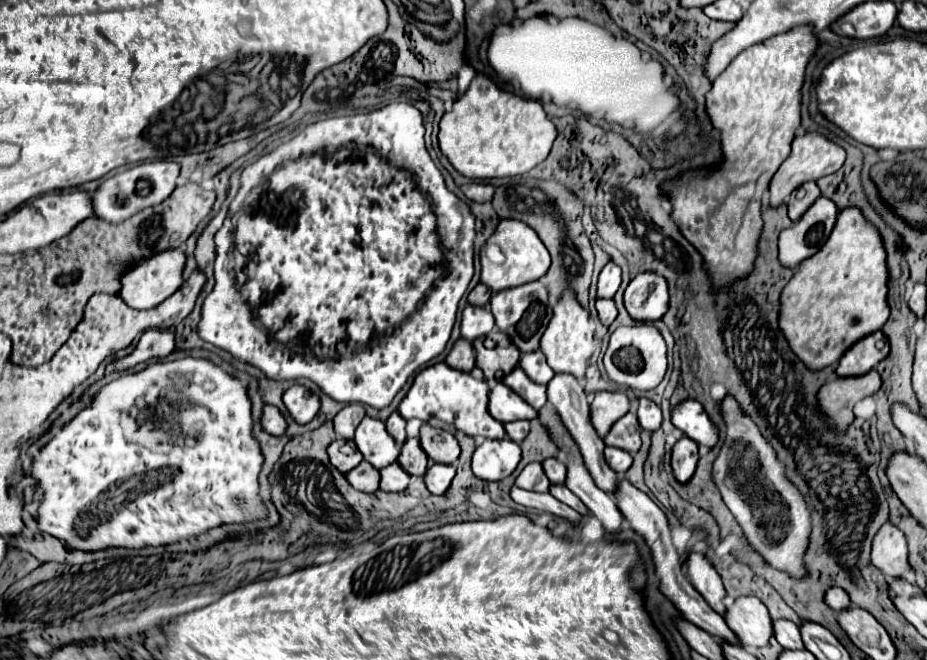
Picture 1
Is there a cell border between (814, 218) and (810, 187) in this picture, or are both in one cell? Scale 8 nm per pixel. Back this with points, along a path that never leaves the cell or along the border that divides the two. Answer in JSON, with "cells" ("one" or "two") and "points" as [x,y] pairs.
{"cells":"two","points":[[793,223],[797,223],[802,218],[802,215],[805,215],[806,211],[814,204],[814,201],[821,196]]}

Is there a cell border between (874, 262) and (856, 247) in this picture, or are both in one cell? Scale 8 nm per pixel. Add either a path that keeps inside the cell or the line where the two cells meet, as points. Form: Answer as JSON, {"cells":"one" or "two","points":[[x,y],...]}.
{"cells":"one","points":[[866,255]]}

